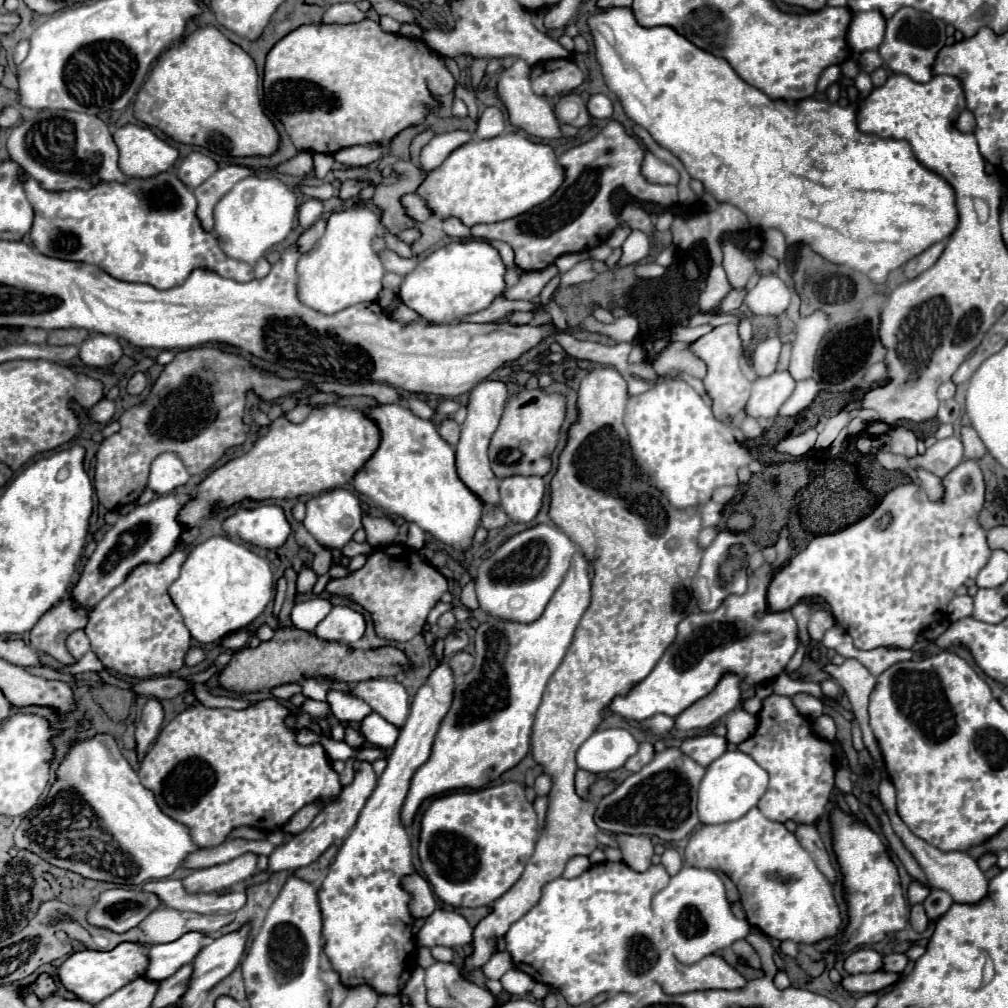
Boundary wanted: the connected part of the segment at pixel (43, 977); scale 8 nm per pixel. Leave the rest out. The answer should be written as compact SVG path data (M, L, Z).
M40 974L32 984L24 986L26 992L34 992L34 996L54 996L54 992L58 990L56 980L50 974Z

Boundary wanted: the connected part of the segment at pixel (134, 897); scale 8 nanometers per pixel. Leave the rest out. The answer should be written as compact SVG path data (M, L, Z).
M106 890L100 894L94 910L90 910L88 922L114 932L126 932L142 922L158 906L158 896L144 890Z

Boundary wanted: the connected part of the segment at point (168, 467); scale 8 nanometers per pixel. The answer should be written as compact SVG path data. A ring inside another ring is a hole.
M164 452L152 462L148 488L152 488L156 494L168 494L174 488L186 484L188 478L190 474L182 464L182 460L172 452Z

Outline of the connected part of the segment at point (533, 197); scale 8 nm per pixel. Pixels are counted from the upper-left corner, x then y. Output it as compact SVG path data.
M518 132L488 140L472 140L458 146L442 166L430 170L416 194L422 196L440 220L450 216L466 226L502 222L548 200L564 180L562 166L548 144L528 140Z

